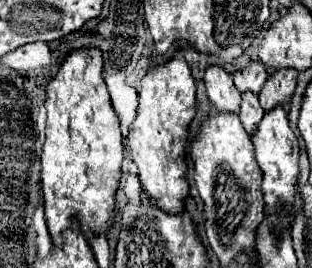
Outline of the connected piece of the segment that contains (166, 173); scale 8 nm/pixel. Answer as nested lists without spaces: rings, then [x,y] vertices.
[[[176,50],[174,56],[164,62],[150,66],[140,84],[138,114],[130,124],[126,142],[132,160],[138,166],[138,176],[142,180],[142,190],[148,198],[166,212],[180,212],[188,198],[186,182],[186,142],[188,124],[196,114],[196,84],[190,72],[184,52]]]

